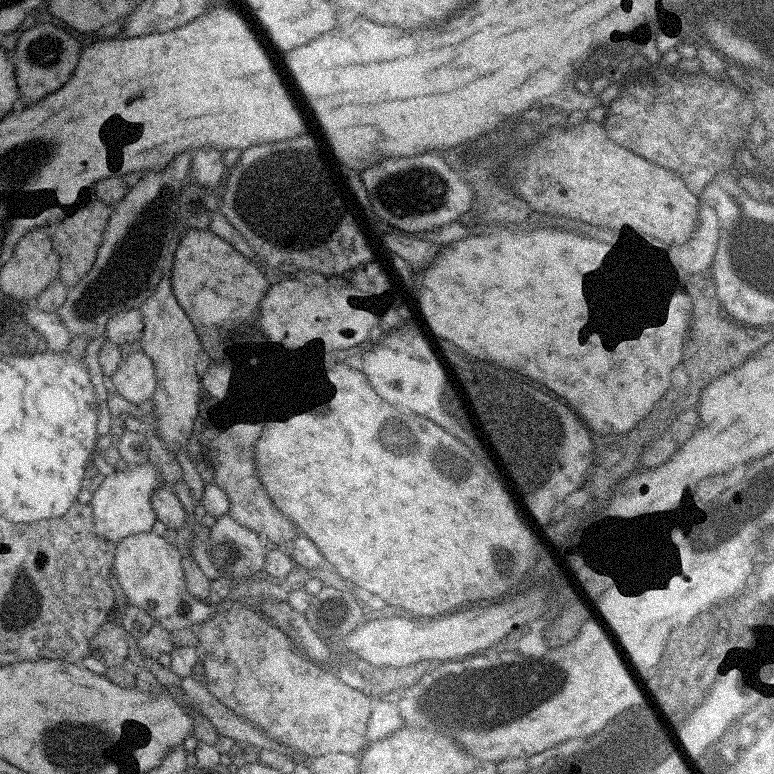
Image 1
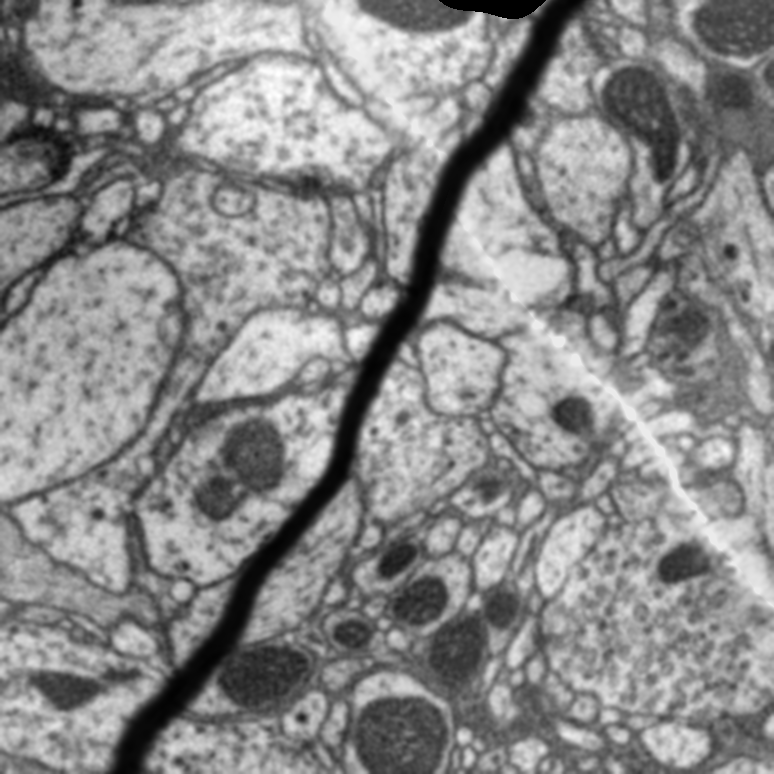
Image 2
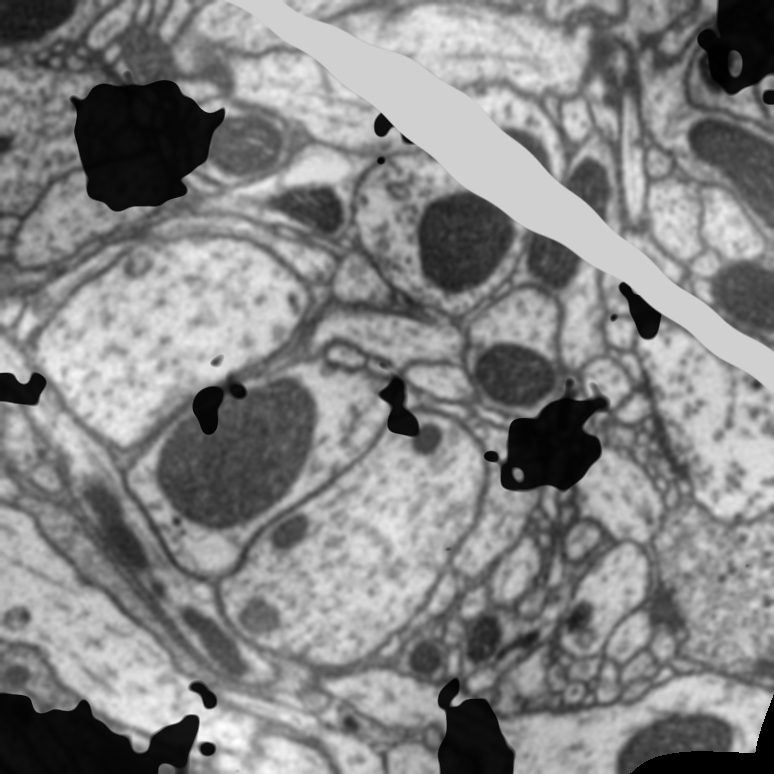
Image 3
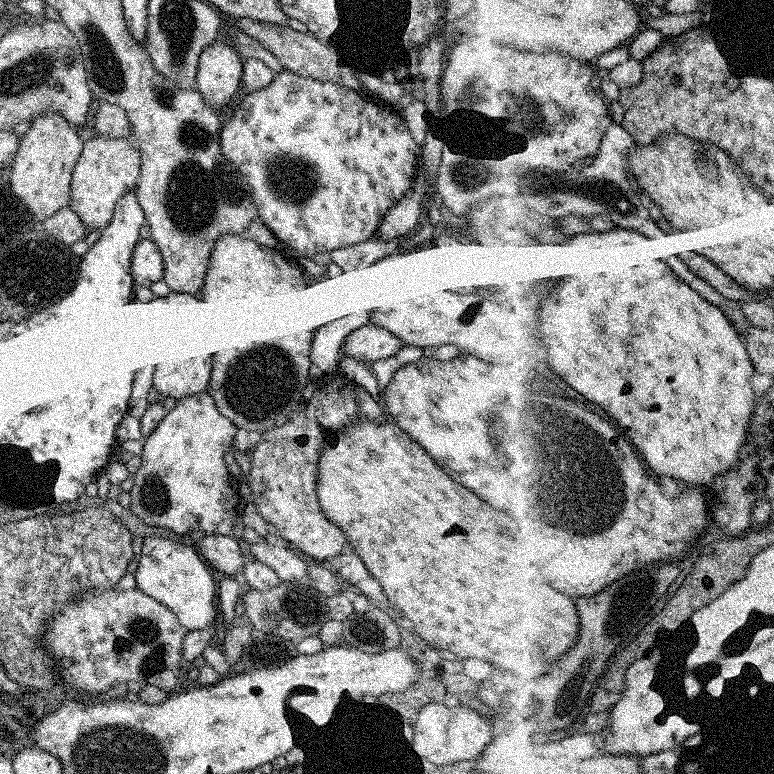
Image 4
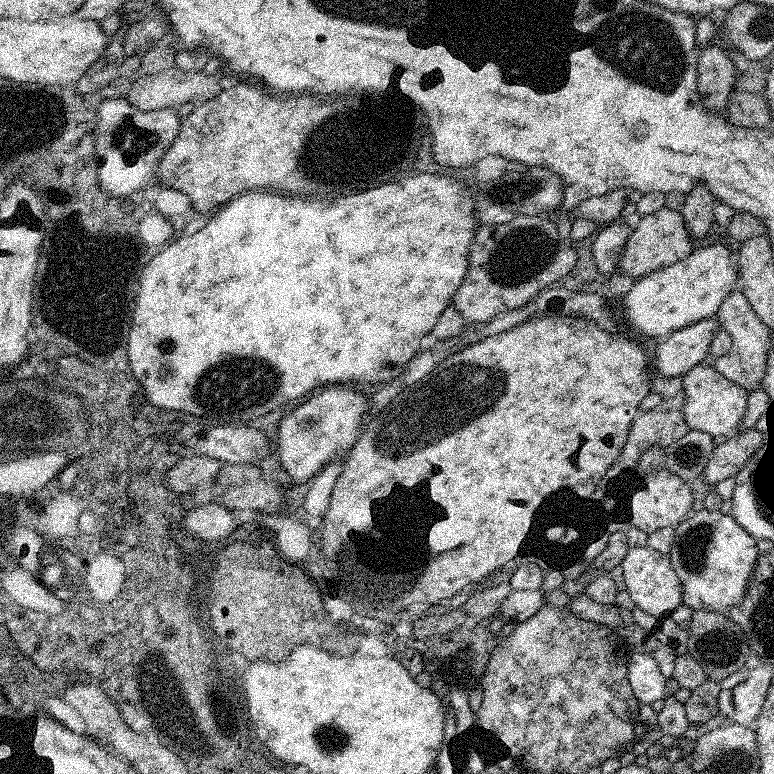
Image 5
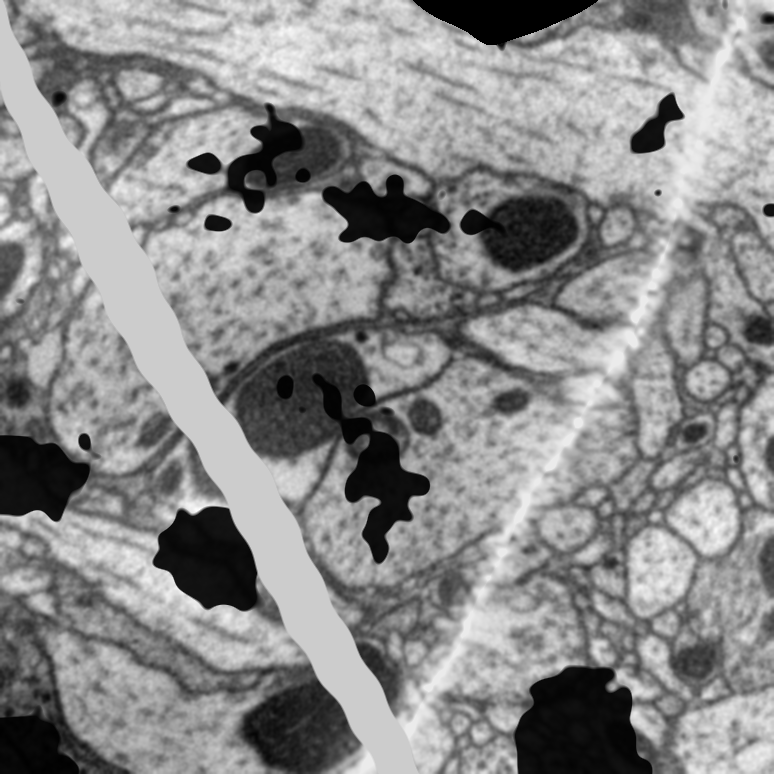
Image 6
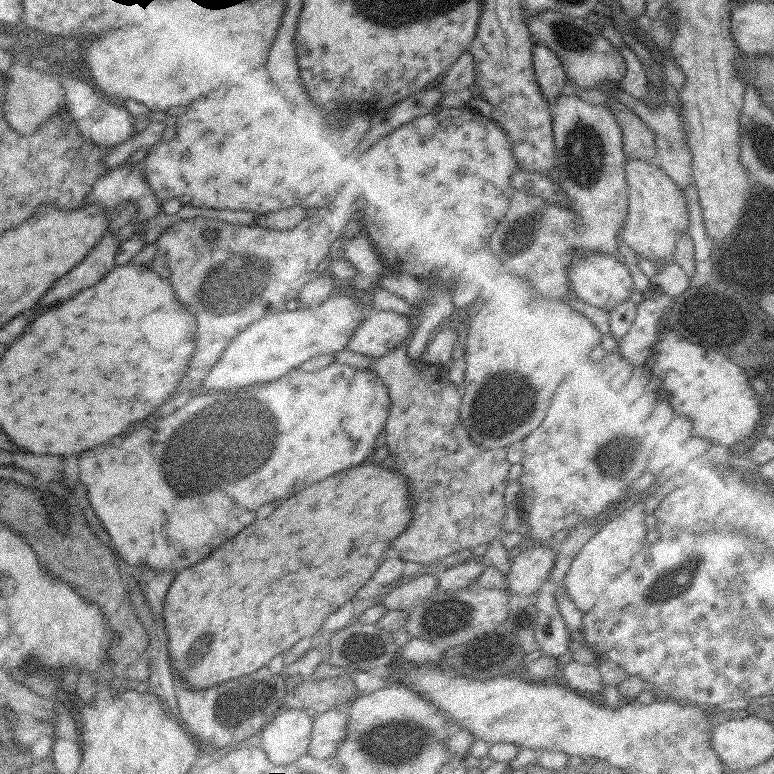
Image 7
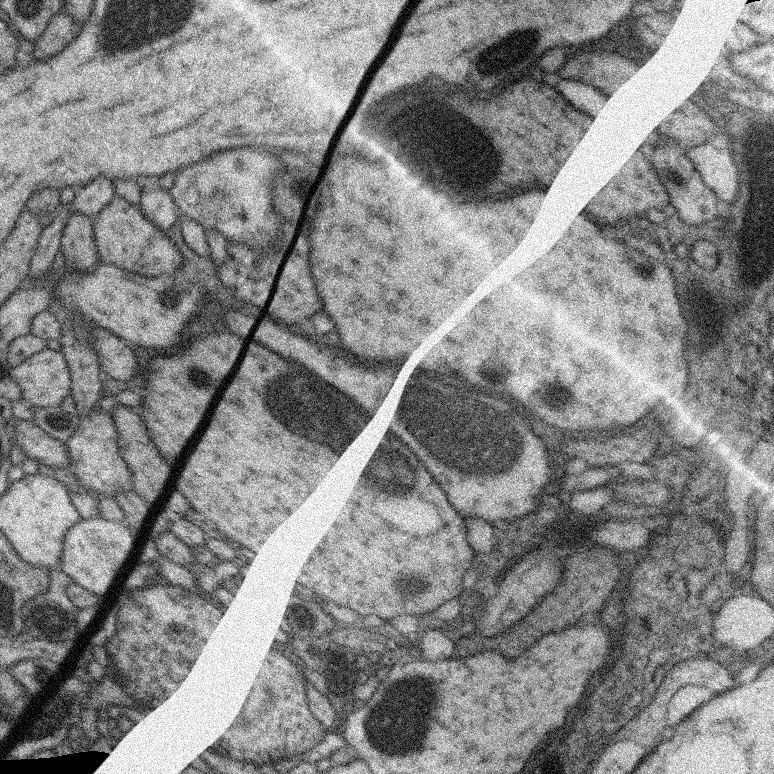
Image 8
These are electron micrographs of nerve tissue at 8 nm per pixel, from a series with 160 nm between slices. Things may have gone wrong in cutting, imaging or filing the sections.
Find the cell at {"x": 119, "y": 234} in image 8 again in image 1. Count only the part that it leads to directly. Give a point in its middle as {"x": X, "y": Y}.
{"x": 220, "y": 292}

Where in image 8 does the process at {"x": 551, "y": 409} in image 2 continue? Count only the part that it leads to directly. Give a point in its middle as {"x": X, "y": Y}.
{"x": 30, "y": 514}

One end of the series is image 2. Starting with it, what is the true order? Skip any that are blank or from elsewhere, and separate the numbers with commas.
2, 7, 4, 3, 1, 6, 8, 5

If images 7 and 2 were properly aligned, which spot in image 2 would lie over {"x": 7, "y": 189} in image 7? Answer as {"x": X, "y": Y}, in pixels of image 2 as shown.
{"x": 7, "y": 165}

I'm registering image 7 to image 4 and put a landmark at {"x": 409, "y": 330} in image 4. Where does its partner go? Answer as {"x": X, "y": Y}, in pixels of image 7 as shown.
{"x": 379, "y": 335}

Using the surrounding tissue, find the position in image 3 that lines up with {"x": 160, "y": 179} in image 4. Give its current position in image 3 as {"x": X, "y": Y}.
{"x": 607, "y": 197}

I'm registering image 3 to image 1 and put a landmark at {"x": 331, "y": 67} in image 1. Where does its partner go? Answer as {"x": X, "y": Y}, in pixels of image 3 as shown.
{"x": 453, "y": 14}

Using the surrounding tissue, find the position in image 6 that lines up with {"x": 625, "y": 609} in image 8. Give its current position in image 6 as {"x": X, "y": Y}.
{"x": 86, "y": 661}

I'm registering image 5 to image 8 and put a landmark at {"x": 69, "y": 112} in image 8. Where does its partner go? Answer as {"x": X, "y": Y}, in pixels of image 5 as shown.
{"x": 706, "y": 141}

